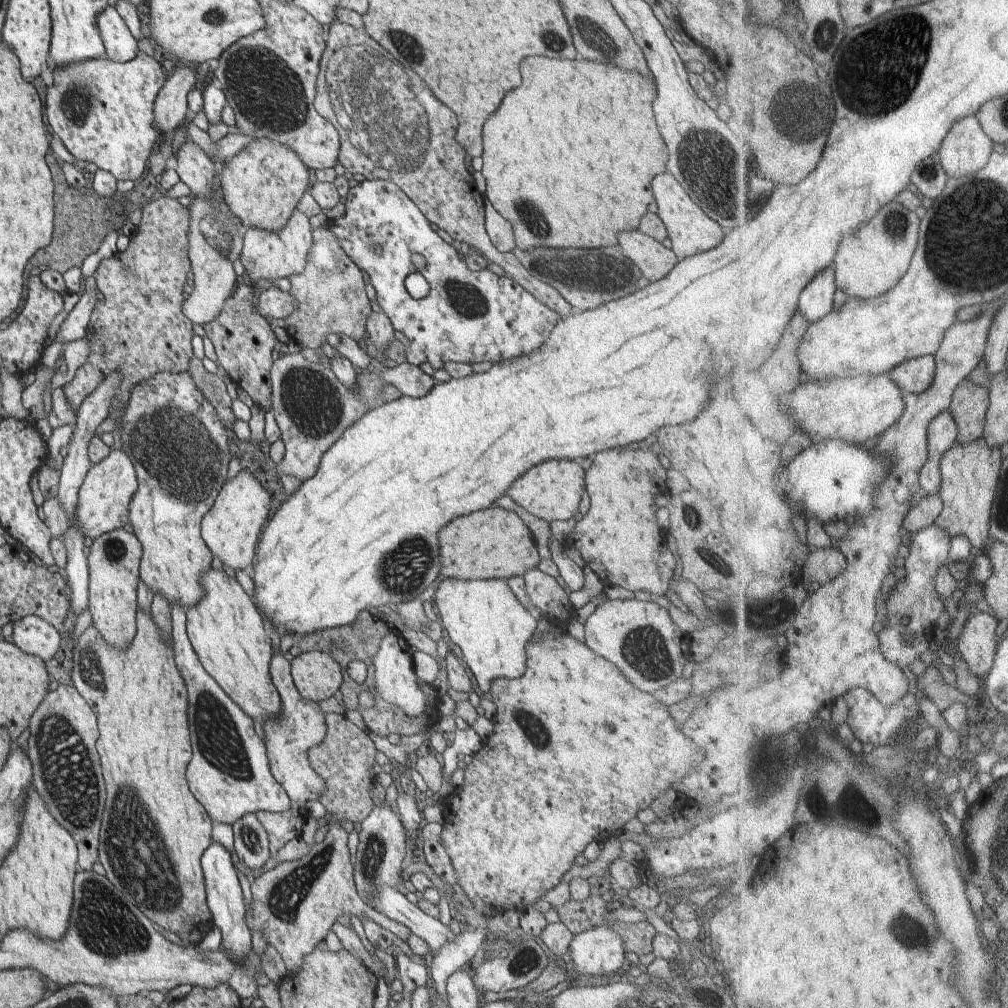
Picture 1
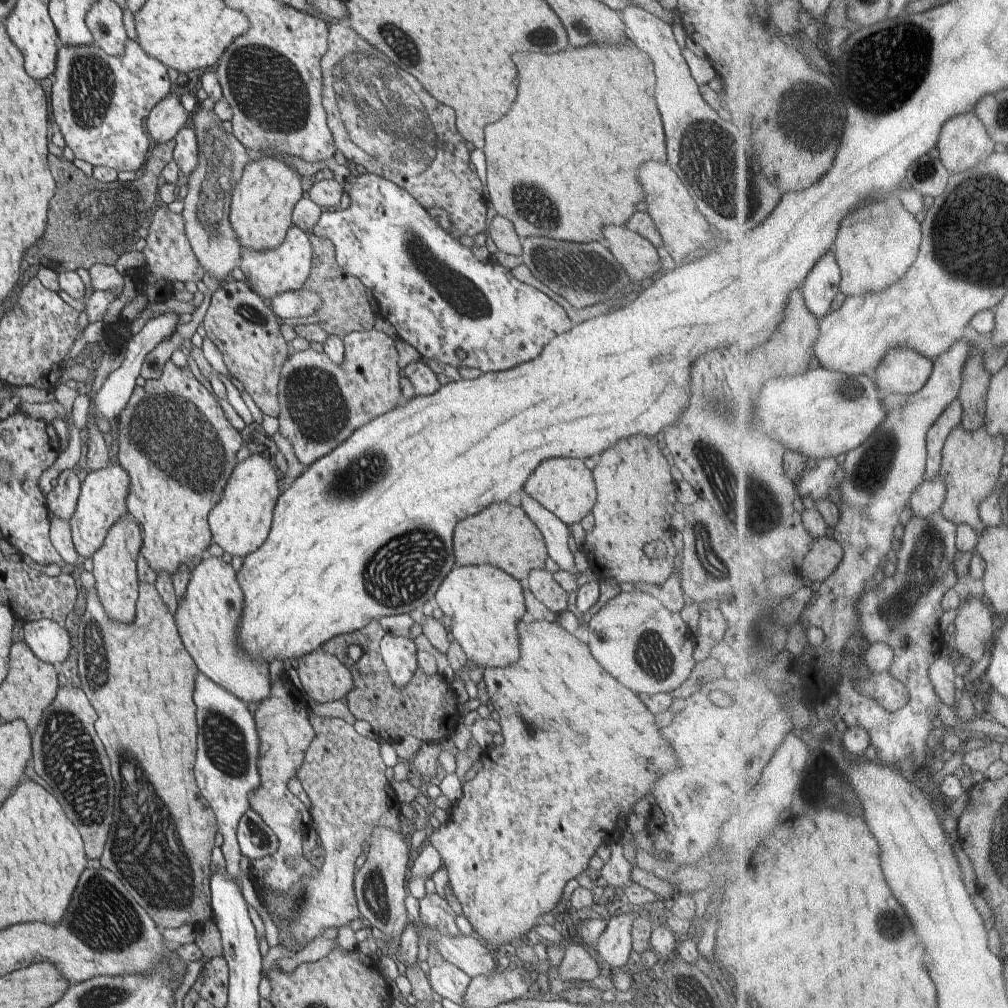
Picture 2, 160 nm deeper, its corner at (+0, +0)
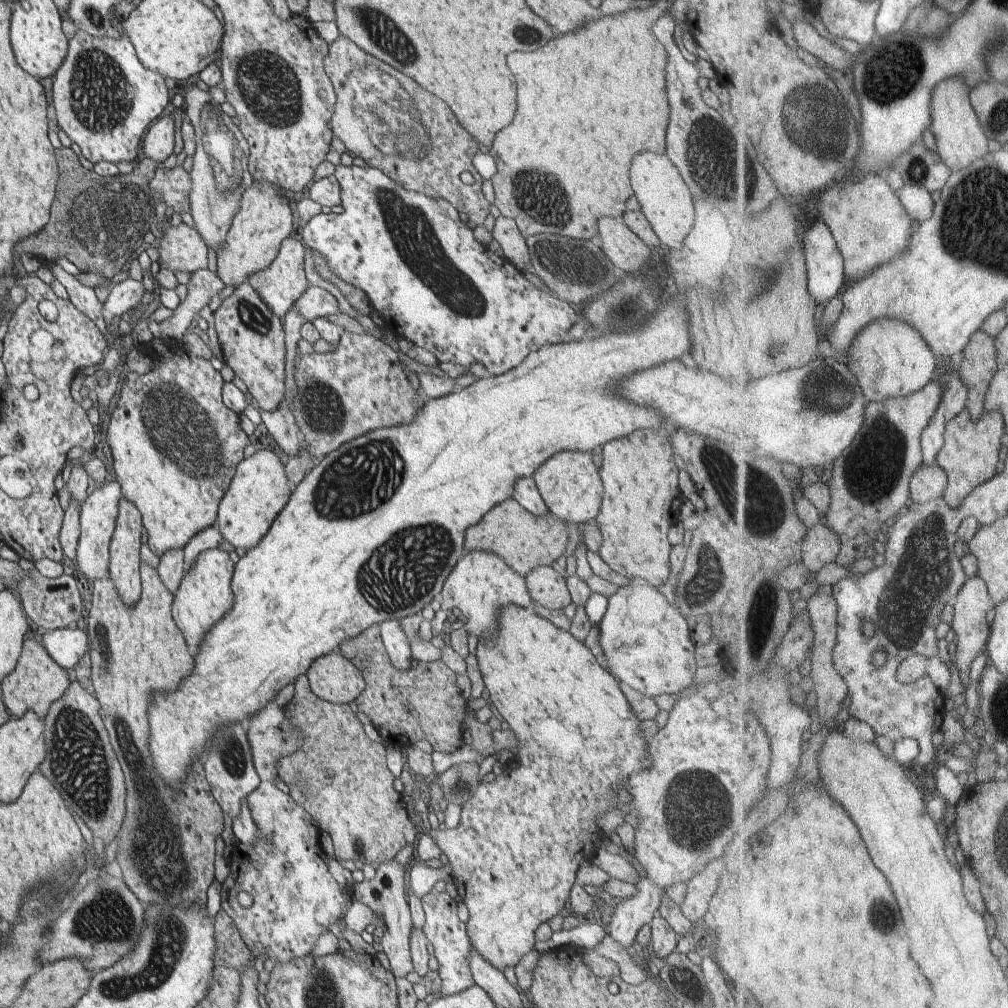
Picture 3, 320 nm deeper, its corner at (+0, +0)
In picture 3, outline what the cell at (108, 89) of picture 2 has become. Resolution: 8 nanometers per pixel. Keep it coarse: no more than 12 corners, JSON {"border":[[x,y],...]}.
{"border":[[78,30],[58,125],[93,165],[133,163],[169,102],[126,32]]}

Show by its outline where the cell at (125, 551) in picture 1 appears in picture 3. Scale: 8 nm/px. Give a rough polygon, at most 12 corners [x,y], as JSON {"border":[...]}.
{"border":[[122,498],[108,576],[120,600],[141,596],[142,516]]}

